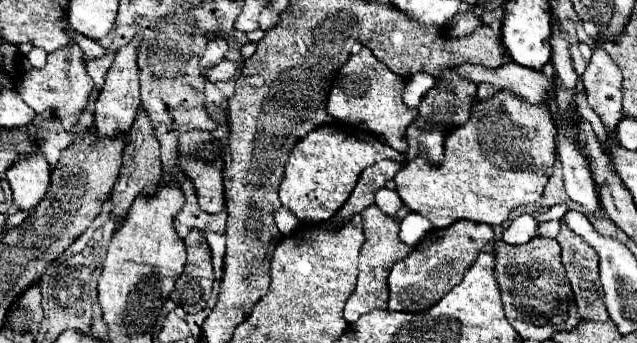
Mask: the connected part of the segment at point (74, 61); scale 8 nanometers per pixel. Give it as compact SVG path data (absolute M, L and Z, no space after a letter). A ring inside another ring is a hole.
M74 42L66 48L60 48L54 54L50 54L46 68L42 68L42 70L32 68L30 72L24 72L16 90L22 96L22 100L36 114L44 114L46 110L50 110L54 116L60 118L64 130L70 132L76 126L76 122L80 120L80 114L86 110L88 98L92 92L92 80L86 74L80 46Z

